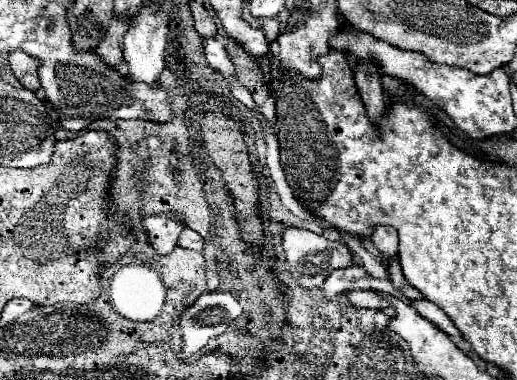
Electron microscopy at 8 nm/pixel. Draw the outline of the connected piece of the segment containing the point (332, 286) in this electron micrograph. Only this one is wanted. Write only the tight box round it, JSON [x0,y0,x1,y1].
[321,264,409,302]

